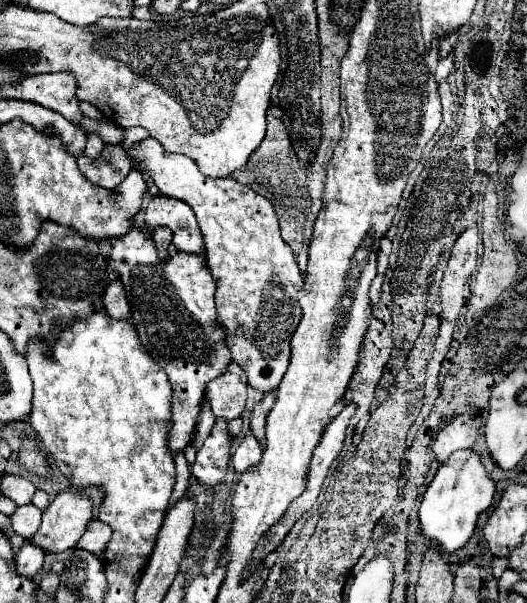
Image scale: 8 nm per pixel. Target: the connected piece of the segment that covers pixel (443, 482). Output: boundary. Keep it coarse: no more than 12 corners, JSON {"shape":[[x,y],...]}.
{"shape":[[474,450],[440,464],[420,526],[446,552],[462,548],[496,494]]}

